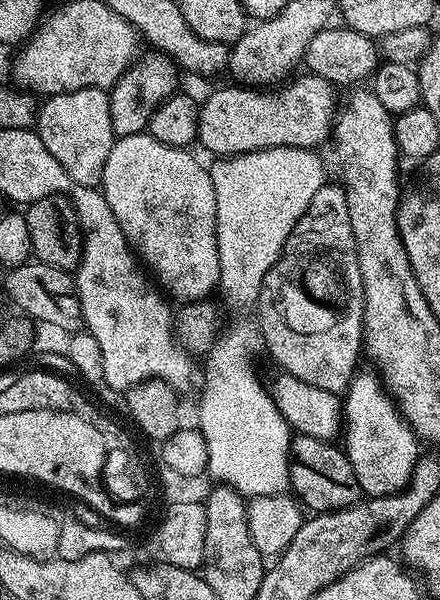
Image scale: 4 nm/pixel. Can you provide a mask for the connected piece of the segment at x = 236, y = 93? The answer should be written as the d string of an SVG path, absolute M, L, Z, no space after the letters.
M301 73L294 83L286 82L282 91L266 94L263 89L250 89L245 85L237 87L221 87L206 97L200 104L199 129L197 138L200 146L205 146L213 157L242 155L248 151L271 149L272 147L307 147L320 148L320 143L330 138L335 116L339 111L339 99L333 96L334 84L328 83L323 77Z

